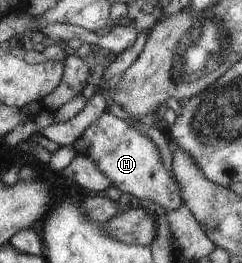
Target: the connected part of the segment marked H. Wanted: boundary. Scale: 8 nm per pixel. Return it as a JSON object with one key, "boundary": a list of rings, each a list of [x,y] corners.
{"boundary":[[[103,111],[81,132],[79,138],[84,146],[81,154],[89,157],[109,180],[111,186],[121,192],[129,192],[138,200],[151,200],[165,211],[178,209],[182,205],[182,195],[178,184],[171,180],[159,158],[157,147],[151,139],[137,134],[124,120]]]}

